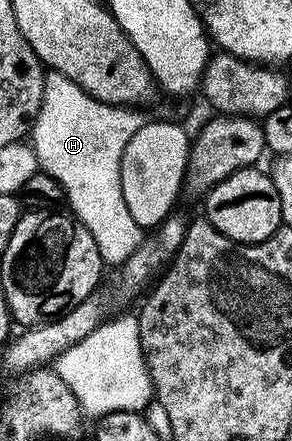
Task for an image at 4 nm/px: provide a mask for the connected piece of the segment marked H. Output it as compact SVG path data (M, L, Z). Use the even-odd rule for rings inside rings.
M49 73L44 79L44 95L42 108L38 112L36 122L32 126L30 145L36 151L36 160L43 173L54 176L64 189L66 206L69 211L94 236L94 244L98 244L98 252L102 256L105 267L119 268L124 261L145 241L145 231L136 223L134 216L126 209L126 200L122 200L122 152L126 152L126 144L130 144L130 136L138 132L146 121L139 109L127 106L112 106L108 102L99 102L88 94L74 80L65 78L63 74Z

